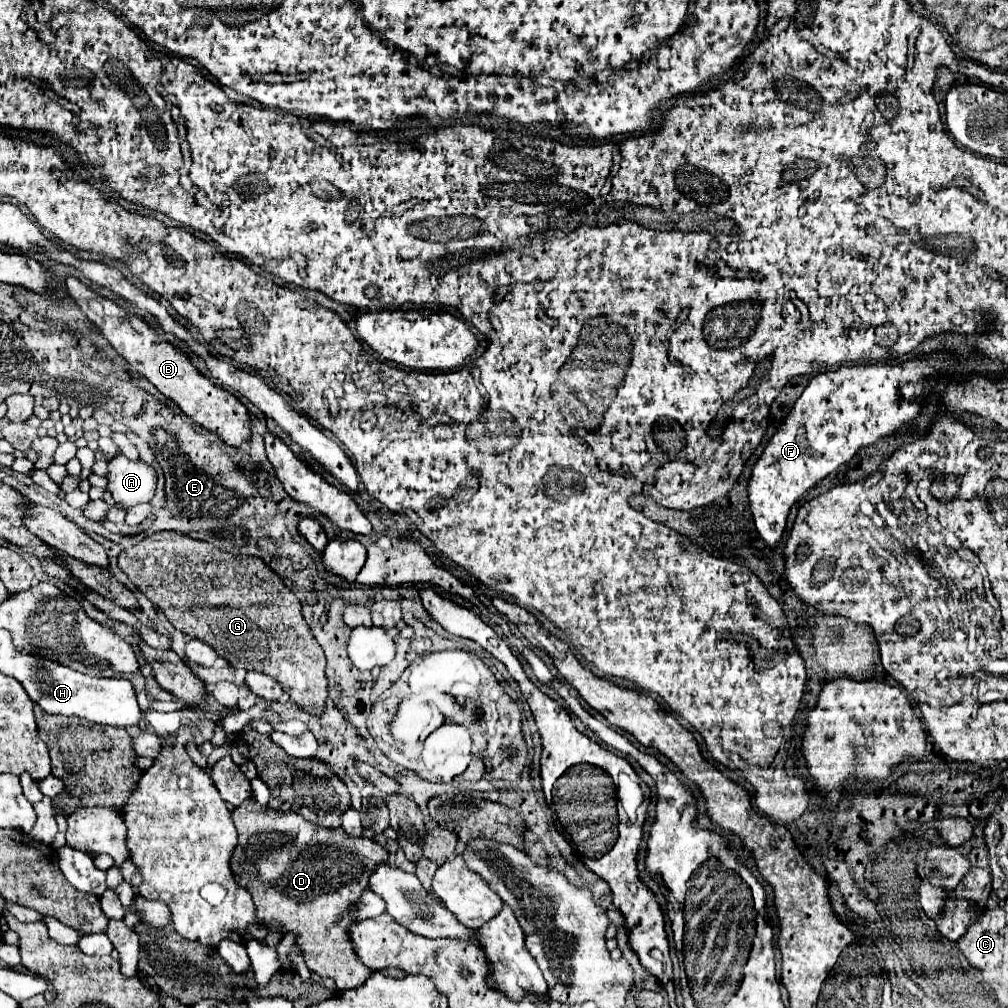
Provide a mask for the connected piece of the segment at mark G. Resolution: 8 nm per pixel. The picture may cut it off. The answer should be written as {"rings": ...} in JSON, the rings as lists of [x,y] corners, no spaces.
{"rings":[[[158,531],[158,533],[154,533],[154,535],[144,537],[144,539],[142,539],[140,543],[136,543],[134,547],[122,551],[120,557],[118,557],[118,567],[130,577],[130,581],[136,585],[136,589],[138,589],[140,593],[144,593],[158,609],[164,611],[164,615],[168,617],[168,621],[170,621],[178,631],[182,631],[184,635],[190,635],[190,637],[194,637],[194,639],[204,641],[204,643],[206,643],[208,647],[212,647],[222,659],[226,659],[232,669],[260,671],[260,673],[264,673],[264,675],[274,677],[274,679],[280,683],[280,687],[290,695],[290,699],[292,699],[300,709],[308,711],[310,715],[320,717],[320,715],[324,713],[324,709],[326,709],[326,697],[328,697],[328,681],[326,681],[326,675],[324,675],[324,653],[322,653],[322,647],[314,641],[314,637],[312,637],[312,633],[310,633],[310,629],[308,629],[308,625],[306,625],[306,621],[304,621],[304,617],[302,617],[302,613],[300,613],[302,605],[298,603],[298,597],[296,597],[288,587],[284,587],[282,579],[280,579],[262,559],[258,559],[258,557],[238,557],[238,555],[230,555],[230,553],[226,553],[226,551],[216,549],[216,547],[210,545],[210,543],[190,539],[190,537],[186,537],[186,535],[182,535],[182,533],[176,533],[176,531]]]}

